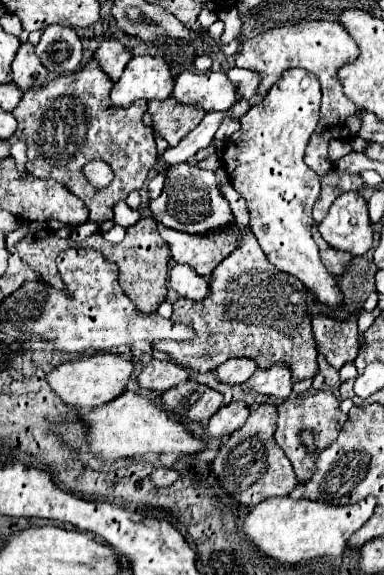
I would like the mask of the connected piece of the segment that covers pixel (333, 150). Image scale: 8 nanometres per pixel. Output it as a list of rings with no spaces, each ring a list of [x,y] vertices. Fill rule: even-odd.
[[[332,139],[332,143],[328,145],[328,159],[334,163],[336,159],[344,157],[344,155],[350,153],[350,151],[352,151],[352,149],[350,149],[348,143],[344,143],[344,141],[340,141],[340,139]]]

